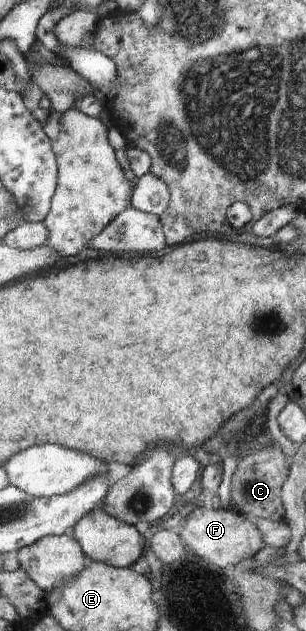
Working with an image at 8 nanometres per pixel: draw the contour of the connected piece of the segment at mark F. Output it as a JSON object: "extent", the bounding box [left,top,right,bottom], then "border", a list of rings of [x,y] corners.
{"extent":[177,507,266,570],"border":[[[198,507],[190,511],[188,519],[177,531],[193,557],[196,559],[202,557],[204,561],[223,570],[229,570],[240,562],[254,559],[254,555],[266,546],[260,530],[249,517],[222,507],[218,509]]]}

